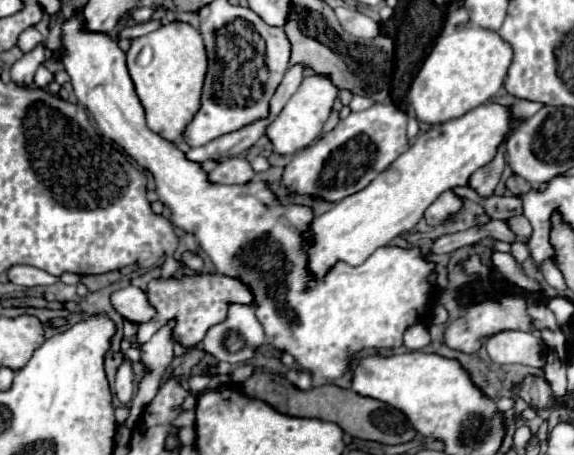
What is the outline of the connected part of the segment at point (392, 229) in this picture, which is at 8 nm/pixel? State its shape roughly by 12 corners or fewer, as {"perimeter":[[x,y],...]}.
{"perimeter":[[479,105],[429,129],[303,231],[307,273],[361,265],[517,123]]}

